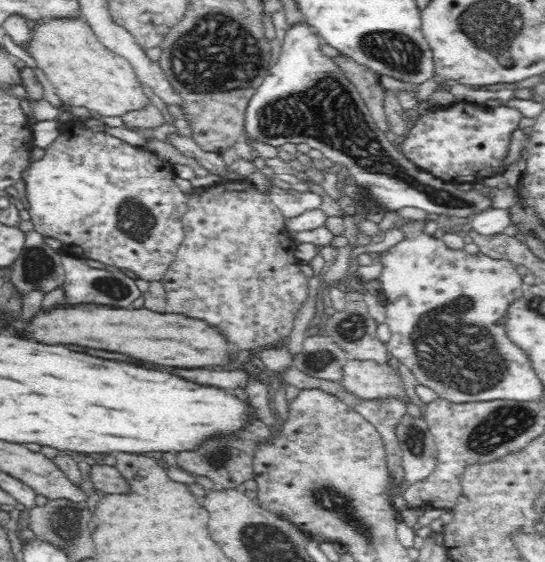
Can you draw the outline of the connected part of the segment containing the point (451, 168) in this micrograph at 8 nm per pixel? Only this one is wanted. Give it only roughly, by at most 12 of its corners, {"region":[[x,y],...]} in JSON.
{"region":[[455,101],[395,143],[421,171],[474,184],[503,169],[523,114]]}

